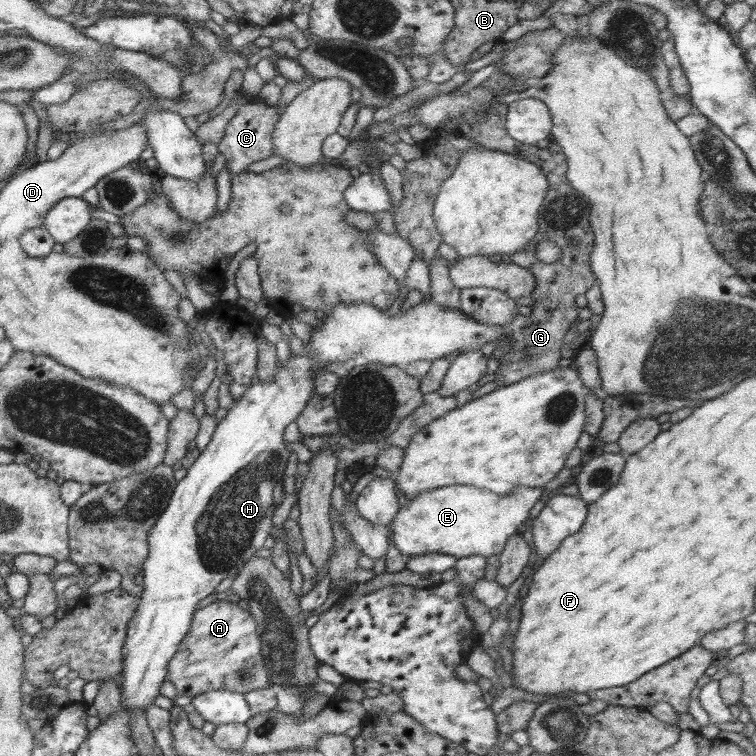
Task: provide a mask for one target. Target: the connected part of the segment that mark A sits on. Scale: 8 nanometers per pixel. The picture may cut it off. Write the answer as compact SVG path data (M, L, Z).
M216 601L202 610L196 610L189 634L180 643L181 646L170 662L166 676L174 684L176 696L186 695L192 698L210 690L229 690L246 694L250 690L272 686L270 674L264 667L256 622L250 612L244 611L236 603Z

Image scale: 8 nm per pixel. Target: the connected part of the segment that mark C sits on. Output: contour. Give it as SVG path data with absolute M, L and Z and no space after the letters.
M241 91L235 92L231 101L236 98L242 100L242 105L238 110L238 113L228 126L226 126L224 137L221 142L217 145L219 152L222 153L223 157L228 162L228 167L231 171L231 177L239 174L240 172L247 171L253 162L268 159L270 156L275 154L273 148L273 133L275 125L281 118L279 113L279 107L266 107L260 102L257 102L260 98L258 95L254 96L243 96Z

